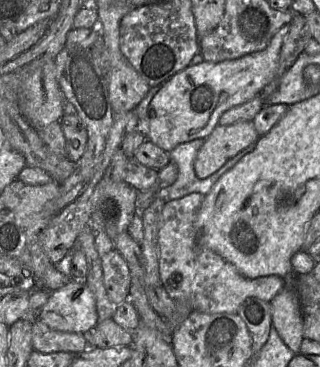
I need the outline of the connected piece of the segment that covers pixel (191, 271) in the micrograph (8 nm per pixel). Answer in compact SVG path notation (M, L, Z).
M192 193L165 203L158 231L160 284L175 304L186 303L192 311L208 314L238 314L240 305L251 297L271 301L287 286L283 278L269 275L248 279L233 264L199 244L196 221L204 197Z

